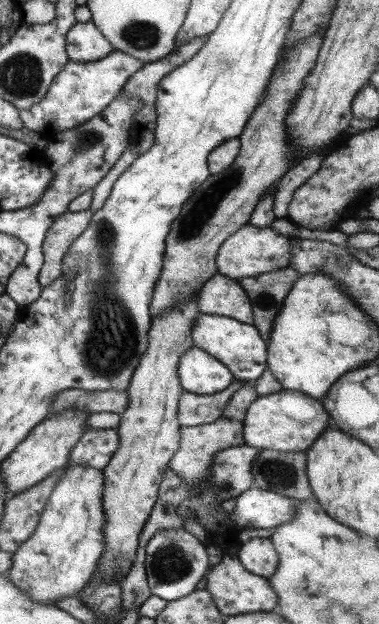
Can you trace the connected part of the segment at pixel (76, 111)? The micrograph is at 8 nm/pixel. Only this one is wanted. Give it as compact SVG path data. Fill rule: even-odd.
M112 50L105 58L93 62L68 60L63 70L53 78L47 94L27 110L18 110L22 126L46 137L88 121L118 95L130 74L139 70L142 64L140 60L117 50Z

